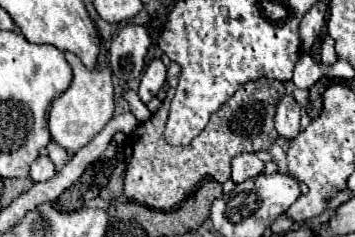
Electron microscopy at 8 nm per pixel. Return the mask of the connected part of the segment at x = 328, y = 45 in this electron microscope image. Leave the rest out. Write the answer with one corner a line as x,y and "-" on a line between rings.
330,35
324,37
321,45
321,61
324,63
330,63
330,61
336,61
336,51
334,51
334,39

